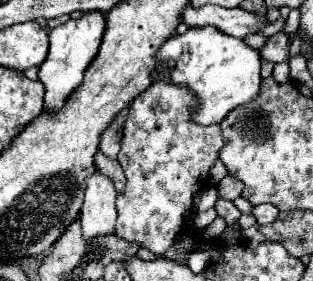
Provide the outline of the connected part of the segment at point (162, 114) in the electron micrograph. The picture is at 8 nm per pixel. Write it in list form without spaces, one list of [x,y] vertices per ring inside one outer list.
[[[158,80],[132,100],[128,118],[124,122],[118,162],[126,176],[126,188],[116,198],[118,220],[114,234],[126,242],[136,242],[140,248],[146,248],[158,256],[176,242],[176,238],[184,232],[188,220],[192,220],[194,196],[208,184],[208,172],[218,160],[220,148],[224,146],[220,126],[192,124],[192,120],[188,120],[192,112],[196,112],[196,98],[192,96],[192,92],[188,92],[188,88],[176,88],[176,84],[164,84]]]

